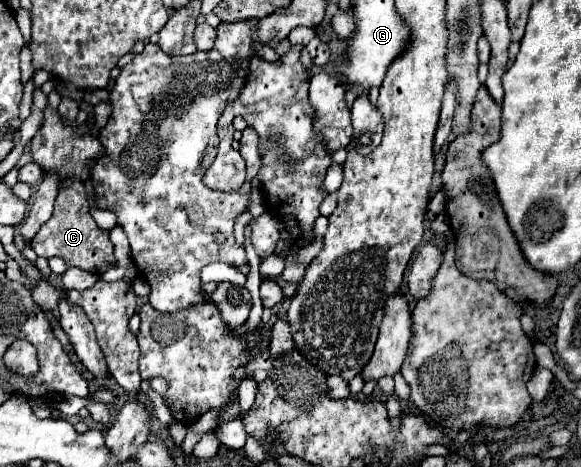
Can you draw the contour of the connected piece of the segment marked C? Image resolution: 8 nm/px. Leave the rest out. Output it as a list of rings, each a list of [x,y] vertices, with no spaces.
[[[70,183],[66,189],[60,189],[54,203],[54,213],[50,221],[46,221],[36,233],[36,237],[32,239],[32,249],[36,251],[38,257],[46,257],[46,259],[60,257],[66,261],[66,265],[90,271],[98,277],[116,265],[114,245],[110,243],[108,233],[96,227],[90,215],[86,189],[82,183]]]

